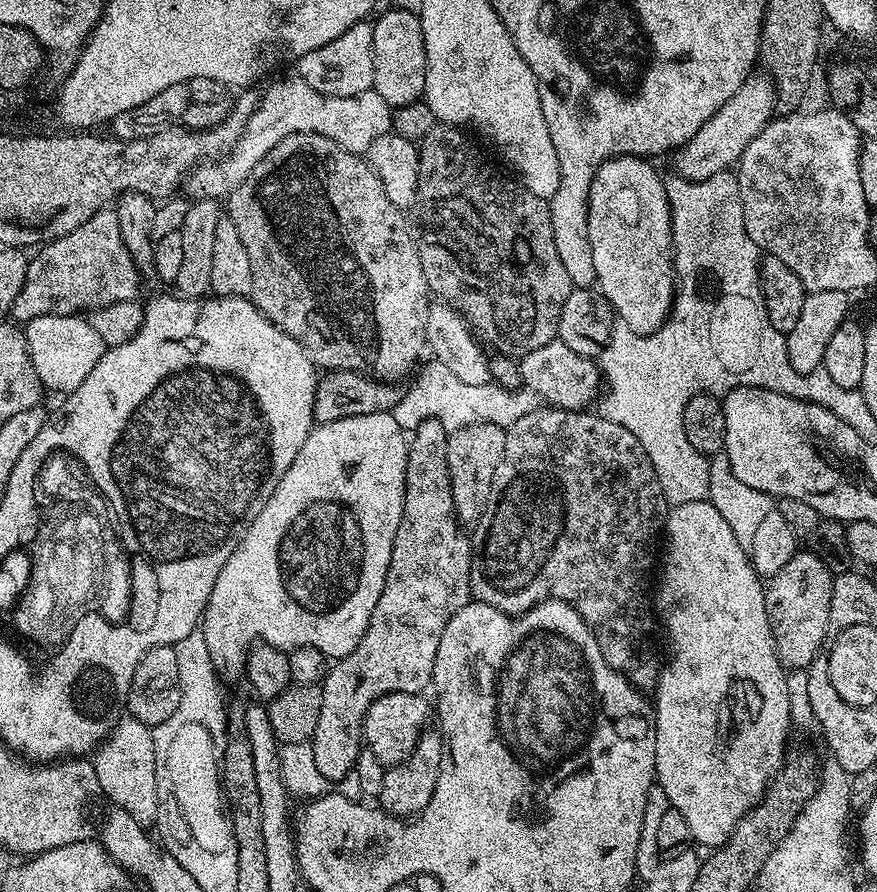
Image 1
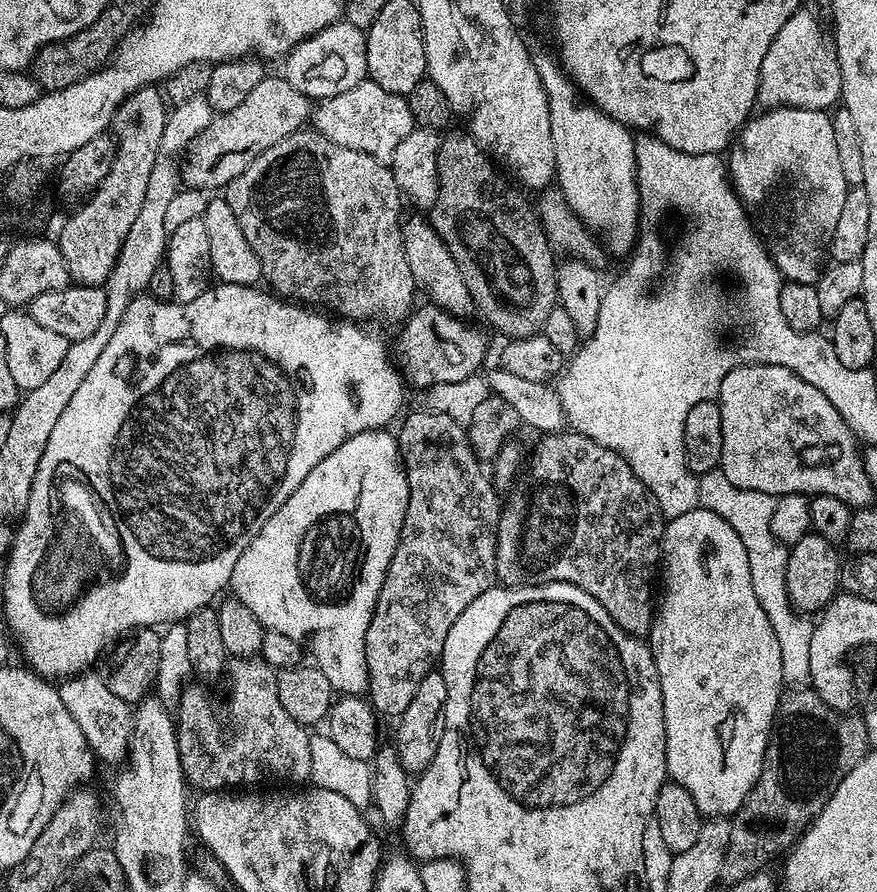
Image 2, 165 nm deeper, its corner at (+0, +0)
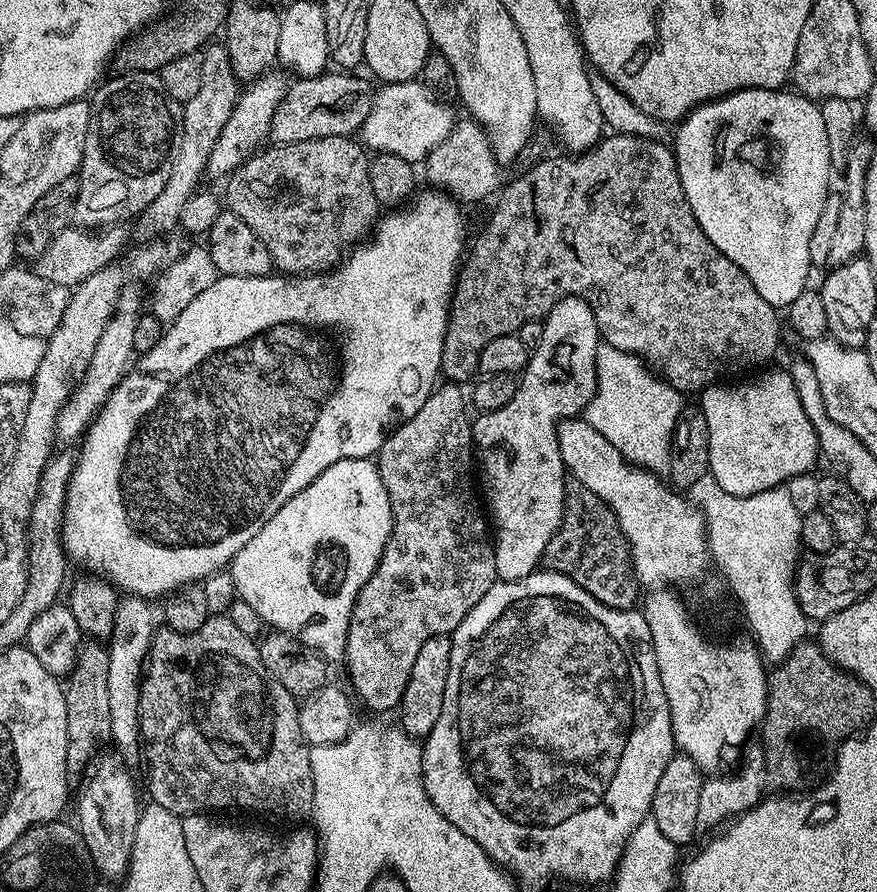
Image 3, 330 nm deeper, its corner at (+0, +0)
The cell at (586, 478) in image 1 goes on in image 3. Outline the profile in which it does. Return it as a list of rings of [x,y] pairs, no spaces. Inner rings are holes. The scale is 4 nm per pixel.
[[[581,491],[579,495],[567,497],[564,521],[546,546],[543,567],[549,572],[568,576],[582,586],[586,594],[598,598],[598,602],[606,606],[635,609],[641,599],[642,588],[632,569],[632,551],[628,549],[616,515],[594,493]]]

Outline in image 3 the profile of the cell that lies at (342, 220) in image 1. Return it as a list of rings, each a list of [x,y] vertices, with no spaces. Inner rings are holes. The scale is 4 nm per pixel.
[[[347,136],[268,146],[249,156],[227,177],[226,204],[254,230],[254,234],[258,234],[258,238],[262,238],[266,250],[270,250],[273,265],[281,273],[320,274],[341,263],[350,246],[361,243],[381,215],[382,206],[374,198],[370,186],[369,159],[369,153]]]

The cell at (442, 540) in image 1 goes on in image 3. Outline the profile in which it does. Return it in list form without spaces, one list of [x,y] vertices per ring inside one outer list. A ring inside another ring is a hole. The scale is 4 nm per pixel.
[[[444,382],[433,388],[430,398],[422,402],[422,410],[414,414],[414,418],[397,423],[389,431],[380,451],[374,457],[374,463],[378,474],[382,478],[382,486],[386,488],[386,494],[390,500],[390,510],[392,511],[392,529],[390,538],[382,550],[382,558],[374,570],[372,577],[362,586],[358,598],[354,602],[354,610],[350,614],[350,626],[346,634],[346,650],[344,651],[344,660],[348,664],[348,676],[352,679],[351,691],[368,708],[373,708],[376,712],[388,712],[399,709],[400,699],[406,690],[406,682],[410,682],[410,670],[414,670],[414,661],[418,659],[418,650],[422,650],[425,642],[430,642],[430,638],[435,636],[451,636],[456,627],[482,602],[482,594],[490,590],[492,584],[497,583],[496,563],[494,562],[494,544],[490,539],[490,524],[482,511],[482,504],[476,501],[476,492],[472,489],[472,472],[474,476],[474,445],[472,443],[472,420],[469,405],[466,403],[466,392],[464,392],[459,383]]]

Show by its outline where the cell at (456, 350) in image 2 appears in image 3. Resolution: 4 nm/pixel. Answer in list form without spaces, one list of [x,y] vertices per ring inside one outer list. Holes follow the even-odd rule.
[[[608,134],[587,152],[563,155],[538,161],[529,172],[522,173],[509,184],[507,181],[499,189],[495,197],[496,205],[493,206],[484,229],[477,234],[476,241],[473,244],[471,241],[466,252],[466,263],[459,269],[456,277],[452,307],[448,309],[448,329],[442,346],[441,373],[452,382],[465,382],[468,379],[471,381],[477,375],[480,355],[482,350],[486,350],[488,343],[494,342],[494,338],[516,334],[526,322],[543,321],[554,305],[567,296],[580,296],[588,303],[590,310],[594,310],[603,343],[628,352],[631,356],[640,357],[661,380],[670,387],[677,388],[681,394],[699,393],[709,384],[715,384],[721,378],[727,377],[724,376],[727,372],[736,372],[739,368],[759,369],[764,366],[759,364],[766,363],[780,344],[781,317],[780,320],[776,317],[779,316],[777,309],[772,308],[770,302],[766,302],[766,298],[758,294],[758,290],[754,290],[754,282],[750,282],[750,278],[746,278],[746,274],[742,274],[742,270],[738,270],[738,266],[734,266],[734,262],[730,262],[730,258],[726,258],[726,254],[722,254],[722,250],[718,250],[718,246],[714,246],[714,242],[706,238],[702,226],[698,226],[698,218],[694,218],[694,210],[690,210],[690,202],[686,202],[686,194],[678,178],[675,151],[667,143],[658,140]]]

